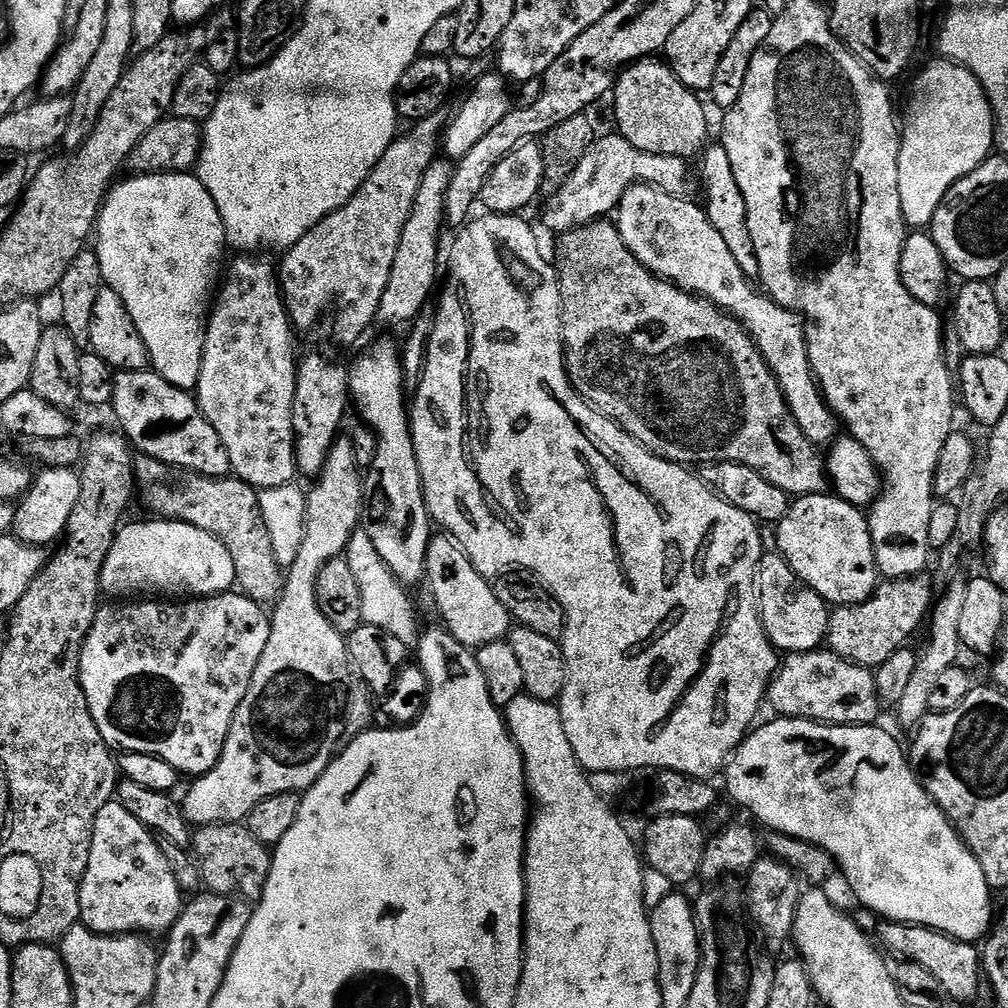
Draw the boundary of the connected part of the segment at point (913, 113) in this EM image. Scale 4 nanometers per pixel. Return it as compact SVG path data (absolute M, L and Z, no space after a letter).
M936 58L933 64L926 65L925 68L917 74L916 81L913 82L912 89L908 92L908 105L905 106L904 112L902 108L902 135L900 138L900 153L898 154L898 194L902 198L902 214L904 215L905 225L912 230L927 229L932 223L932 219L938 210L938 206L942 202L942 198L946 198L946 194L951 188L962 178L966 178L966 174L970 174L977 166L983 164L985 160L993 155L995 144L996 117L992 115L992 107L988 101L988 96L982 90L978 78L974 78L974 74L969 68L963 68L963 66L955 64L952 60Z

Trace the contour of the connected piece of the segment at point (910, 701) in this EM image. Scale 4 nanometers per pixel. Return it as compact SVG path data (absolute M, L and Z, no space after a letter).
M956 580L949 581L950 586L947 588L944 596L933 605L928 620L928 642L926 648L921 650L917 657L917 663L914 668L913 677L910 678L909 684L905 687L905 693L902 694L900 703L896 705L896 712L901 726L910 731L919 727L924 717L929 715L931 708L929 706L931 691L934 690L935 682L943 671L955 667L960 652L962 653L961 635L959 627L962 624L963 607L966 606L966 586L967 581Z

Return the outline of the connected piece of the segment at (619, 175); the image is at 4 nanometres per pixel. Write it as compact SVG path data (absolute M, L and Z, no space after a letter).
M613 132L608 136L601 135L592 144L582 161L575 167L574 174L556 192L554 197L547 199L548 203L542 214L544 224L555 234L573 232L575 228L581 228L587 224L592 224L595 220L603 219L611 215L617 205L620 204L623 194L630 186L638 184L648 184L654 188L661 189L664 193L671 196L687 195L688 188L688 168L687 161L674 155L654 155L632 146L628 140L624 139L619 132Z

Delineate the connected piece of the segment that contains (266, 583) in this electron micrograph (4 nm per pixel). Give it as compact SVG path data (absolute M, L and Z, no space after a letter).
M143 454L135 457L134 471L139 499L140 496L144 499L153 517L181 520L183 524L198 526L214 534L214 538L230 550L230 558L234 558L239 591L261 606L279 600L284 591L285 573L271 545L270 530L259 508L260 492L257 489L251 488L244 480L237 480L232 474L200 476L196 472L173 470Z

